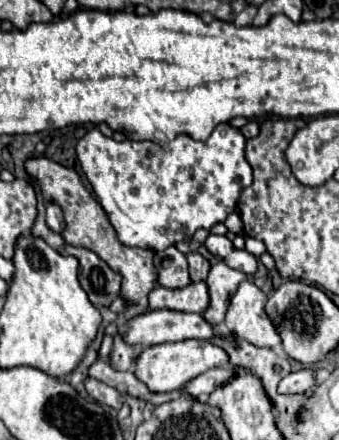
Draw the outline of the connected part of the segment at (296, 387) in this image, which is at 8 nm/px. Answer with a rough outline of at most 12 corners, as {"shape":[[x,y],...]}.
{"shape":[[315,371],[289,373],[281,379],[279,393],[307,393]]}

